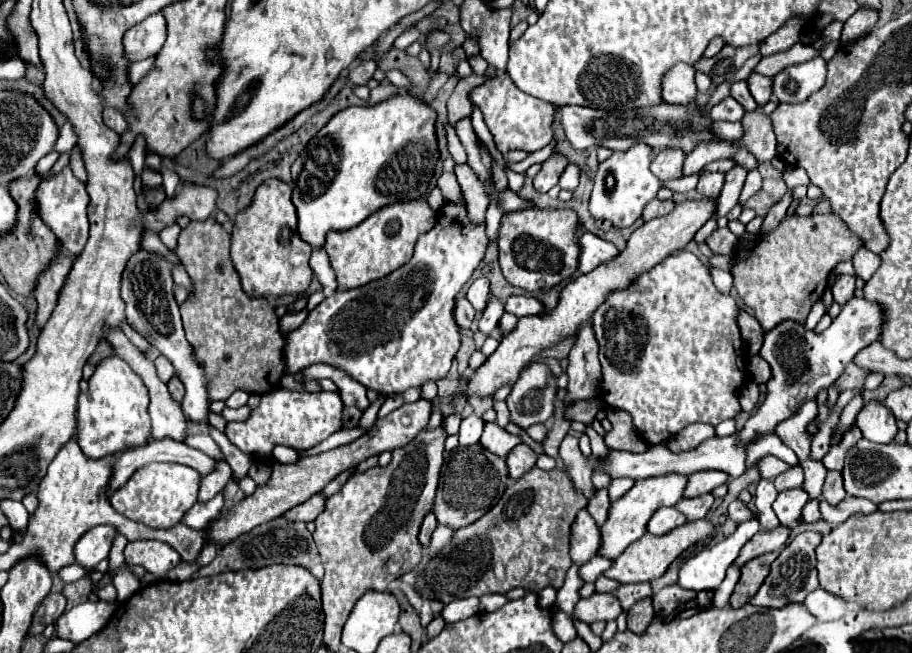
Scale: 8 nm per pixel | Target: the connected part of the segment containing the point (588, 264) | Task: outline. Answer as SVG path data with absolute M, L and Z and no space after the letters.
M584 232L580 236L580 248L582 248L582 254L580 254L580 272L582 274L588 274L596 266L606 264L614 256L618 256L618 248L614 244L606 242L590 232Z

